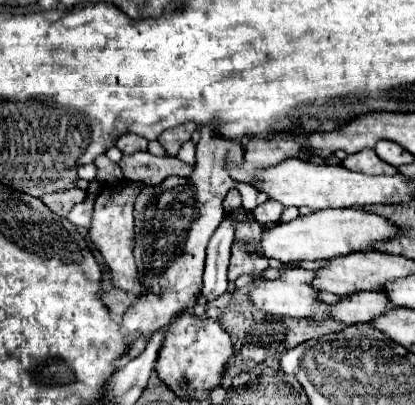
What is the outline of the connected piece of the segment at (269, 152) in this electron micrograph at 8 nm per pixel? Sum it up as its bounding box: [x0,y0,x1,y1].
[226,137,302,183]

